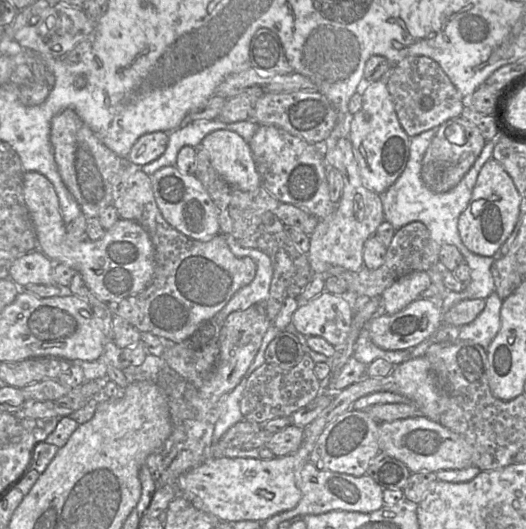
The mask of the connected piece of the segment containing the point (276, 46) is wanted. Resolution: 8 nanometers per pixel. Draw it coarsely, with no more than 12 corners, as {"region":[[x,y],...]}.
{"region":[[258,30],[251,68],[261,75],[294,73],[278,34]]}

